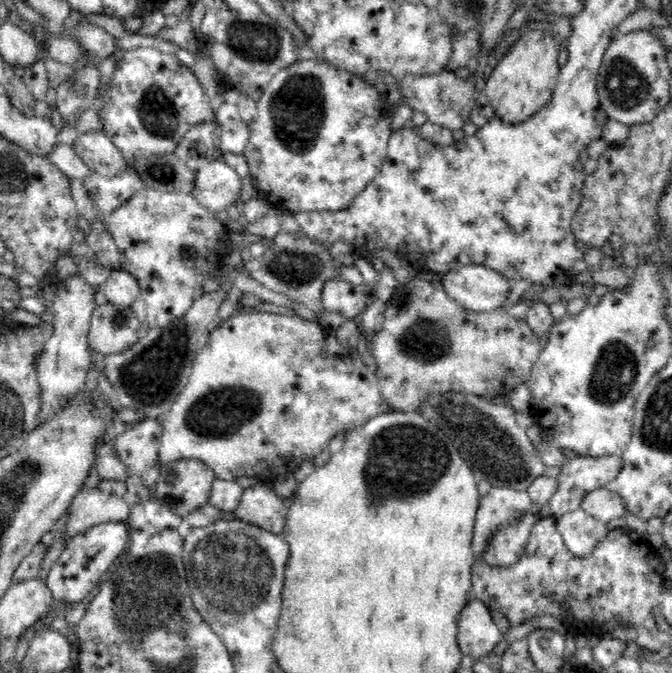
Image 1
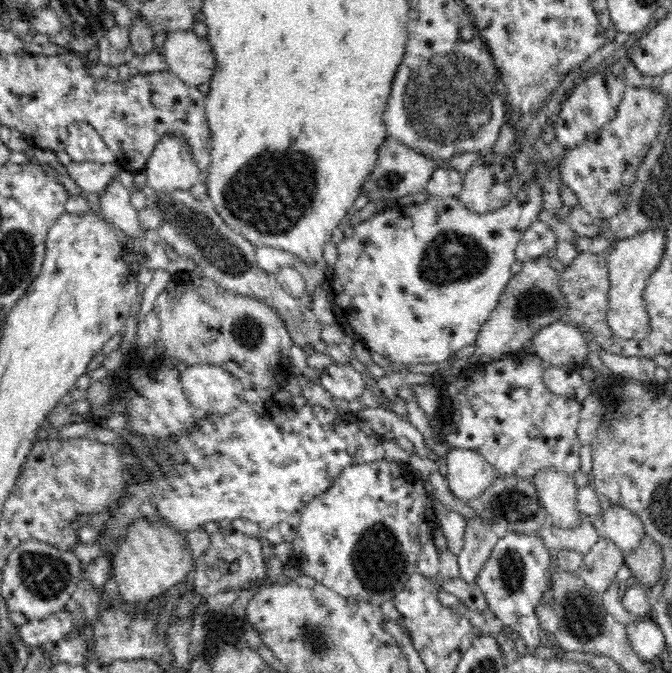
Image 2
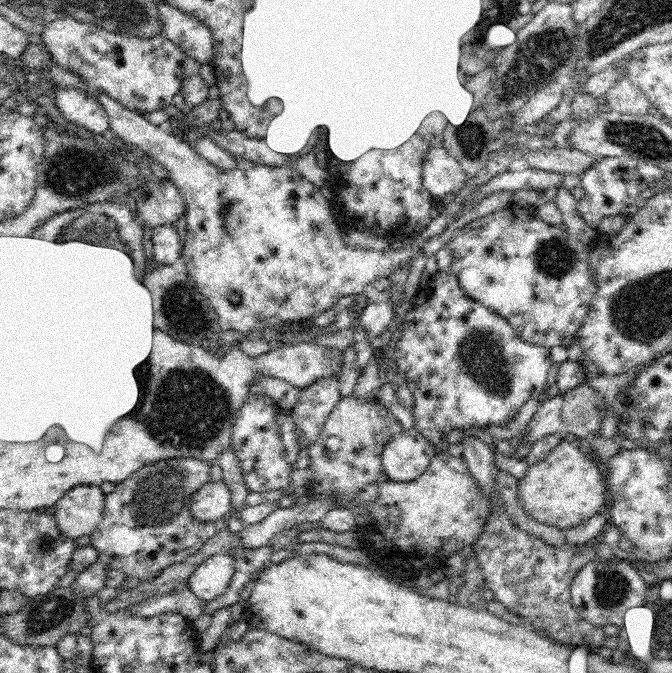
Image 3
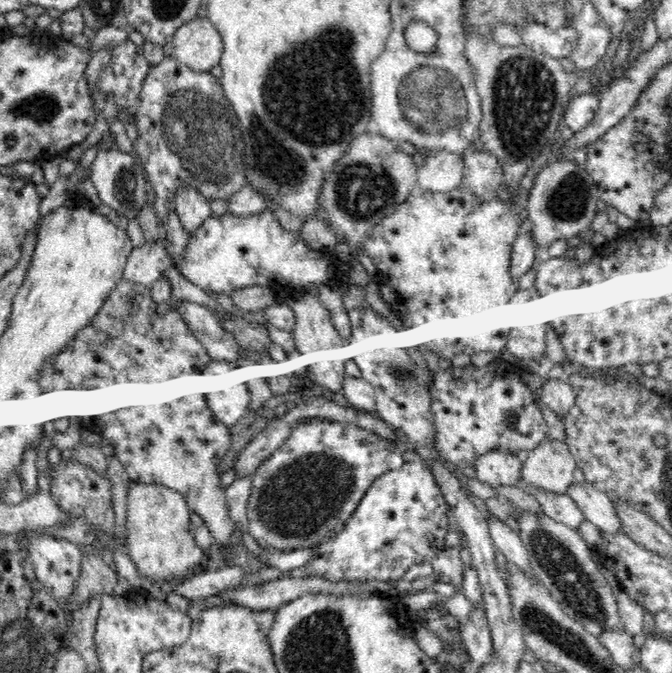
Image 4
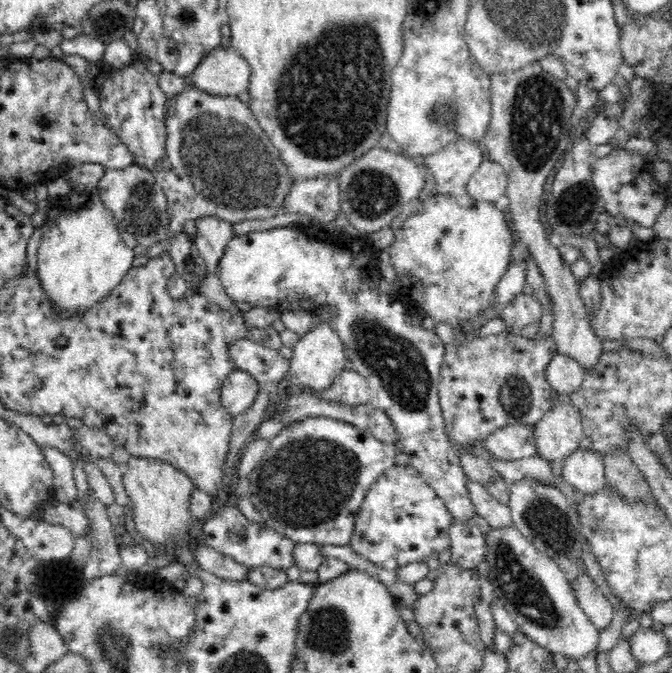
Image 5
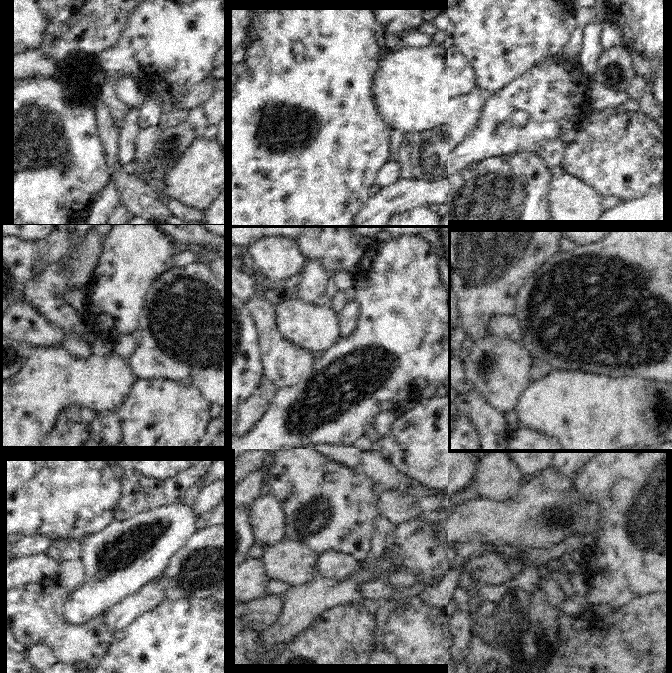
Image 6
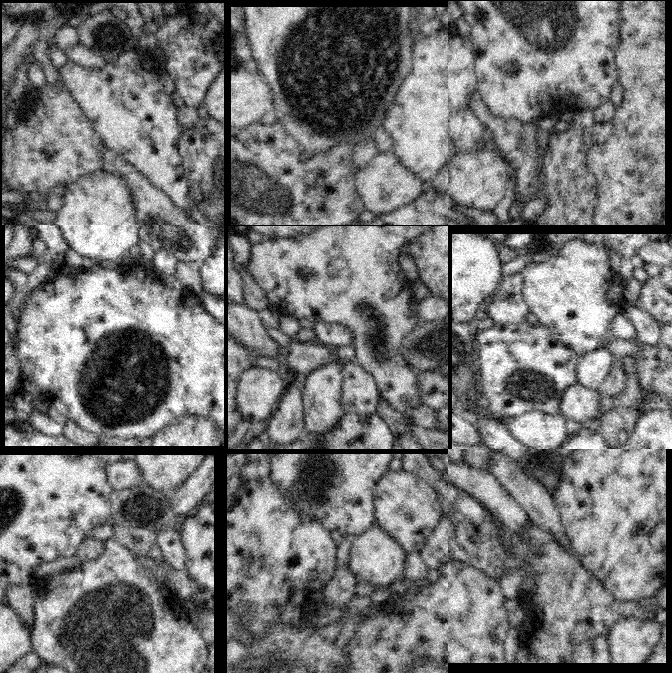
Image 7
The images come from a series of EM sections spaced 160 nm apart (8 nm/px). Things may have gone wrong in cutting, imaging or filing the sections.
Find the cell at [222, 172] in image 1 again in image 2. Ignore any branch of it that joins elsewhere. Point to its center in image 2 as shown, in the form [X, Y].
[468, 475]

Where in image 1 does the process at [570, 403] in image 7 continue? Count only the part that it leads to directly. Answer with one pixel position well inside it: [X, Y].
[98, 153]

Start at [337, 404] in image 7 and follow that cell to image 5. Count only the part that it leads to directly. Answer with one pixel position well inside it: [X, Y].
[319, 357]

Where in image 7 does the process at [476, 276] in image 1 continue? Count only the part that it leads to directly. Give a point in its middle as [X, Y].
[260, 390]

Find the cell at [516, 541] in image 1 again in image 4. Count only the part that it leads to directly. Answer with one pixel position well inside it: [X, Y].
[192, 208]

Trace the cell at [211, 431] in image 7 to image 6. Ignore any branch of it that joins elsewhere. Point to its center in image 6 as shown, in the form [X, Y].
[198, 178]

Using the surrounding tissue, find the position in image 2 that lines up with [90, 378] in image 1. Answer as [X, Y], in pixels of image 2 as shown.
[589, 301]

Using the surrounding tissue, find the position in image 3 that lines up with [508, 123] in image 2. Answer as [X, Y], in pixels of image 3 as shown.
[105, 190]

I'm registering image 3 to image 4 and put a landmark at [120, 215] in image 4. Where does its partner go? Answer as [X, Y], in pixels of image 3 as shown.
[253, 559]

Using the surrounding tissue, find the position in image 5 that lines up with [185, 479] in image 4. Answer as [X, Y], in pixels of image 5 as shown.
[185, 467]

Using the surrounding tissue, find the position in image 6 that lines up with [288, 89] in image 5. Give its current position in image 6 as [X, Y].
[581, 273]

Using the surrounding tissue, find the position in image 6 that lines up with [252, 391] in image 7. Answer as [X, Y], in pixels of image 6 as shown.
[274, 250]

